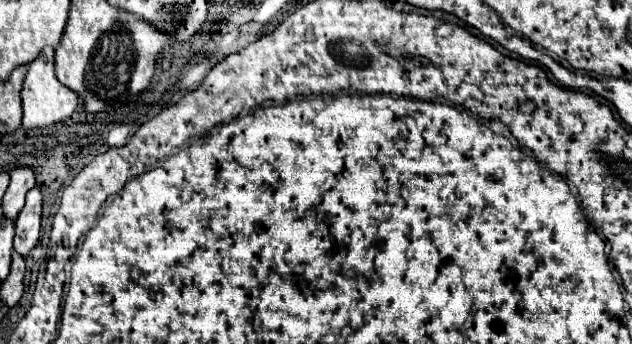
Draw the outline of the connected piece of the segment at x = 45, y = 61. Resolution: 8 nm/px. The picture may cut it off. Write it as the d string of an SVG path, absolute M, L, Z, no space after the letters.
M47 46L37 60L29 64L29 72L23 82L21 90L23 100L23 128L25 130L37 130L37 128L51 128L63 120L67 120L75 106L77 106L77 94L69 88L65 88L57 78L53 70L53 48Z

